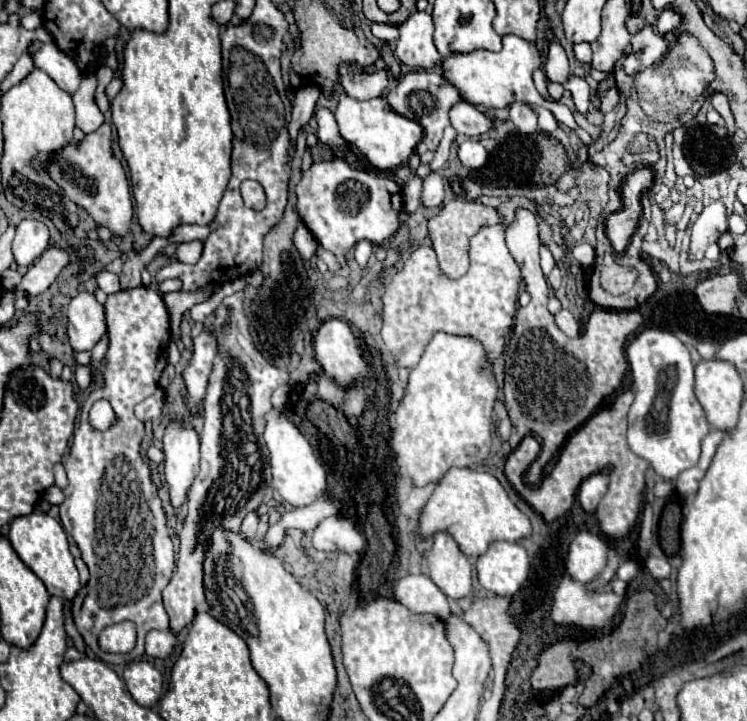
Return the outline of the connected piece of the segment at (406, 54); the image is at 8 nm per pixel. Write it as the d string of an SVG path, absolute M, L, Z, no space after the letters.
M415 11L399 25L397 57L413 69L441 69L441 57L433 45L433 19L425 11Z

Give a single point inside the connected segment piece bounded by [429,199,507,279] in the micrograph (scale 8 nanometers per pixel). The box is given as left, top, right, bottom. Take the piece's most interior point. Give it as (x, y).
(450, 232)

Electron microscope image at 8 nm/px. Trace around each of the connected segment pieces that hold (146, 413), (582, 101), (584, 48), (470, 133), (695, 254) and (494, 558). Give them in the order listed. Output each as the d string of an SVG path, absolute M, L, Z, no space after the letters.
M153 393L149 399L145 399L143 403L139 403L135 407L135 415L139 421L155 421L161 415L165 403L165 393Z
M573 77L573 79L567 81L565 89L569 89L573 93L573 101L575 101L577 113L581 113L585 117L587 115L587 107L589 107L589 85L585 83L585 79Z
M581 43L581 45L573 47L573 53L575 53L575 57L577 57L579 63L583 63L583 65L591 63L591 47L587 43Z
M465 101L457 103L457 107L453 107L449 117L451 117L453 129L459 135L467 135L467 137L479 137L495 127L493 119L489 119L485 113L481 113L479 109L475 109Z
M711 203L703 209L699 219L691 227L691 243L689 243L689 261L701 261L711 243L719 239L719 235L727 231L727 215L723 203Z
M497 541L477 559L479 583L493 595L513 597L529 575L529 557L519 543Z

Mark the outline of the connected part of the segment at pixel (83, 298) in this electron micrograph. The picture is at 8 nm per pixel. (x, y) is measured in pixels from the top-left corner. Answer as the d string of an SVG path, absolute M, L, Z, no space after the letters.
M87 291L73 297L67 309L67 319L69 319L67 327L69 343L75 353L91 351L105 335L103 307Z

